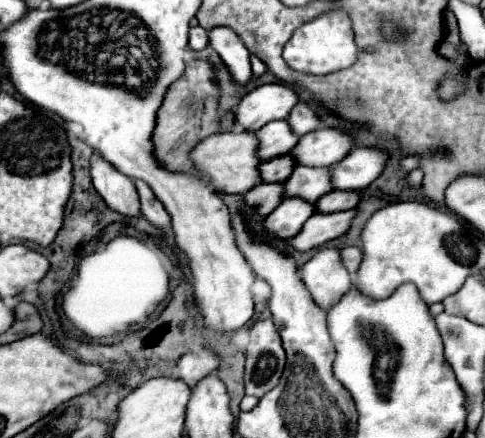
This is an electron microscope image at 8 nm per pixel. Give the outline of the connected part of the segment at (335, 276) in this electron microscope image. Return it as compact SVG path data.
M321 248L303 268L301 278L315 302L325 310L351 286L351 274L343 268L339 248Z

